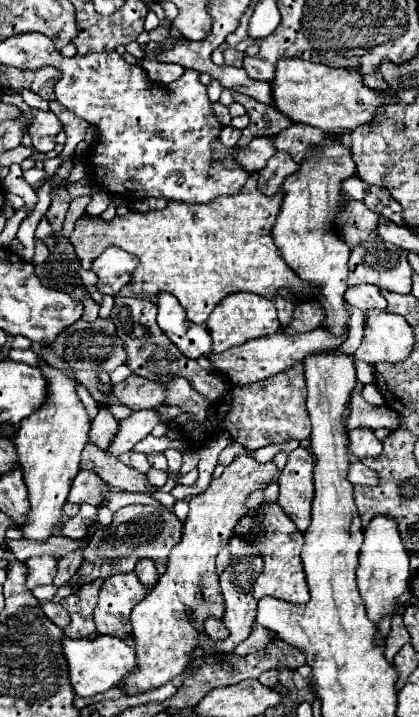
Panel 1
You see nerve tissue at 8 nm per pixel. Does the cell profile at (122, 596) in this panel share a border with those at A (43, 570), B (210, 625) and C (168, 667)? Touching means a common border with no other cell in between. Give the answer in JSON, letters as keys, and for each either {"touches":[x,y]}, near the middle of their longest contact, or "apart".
{"A":"apart","B":"apart","C":{"touches":[131,612]}}

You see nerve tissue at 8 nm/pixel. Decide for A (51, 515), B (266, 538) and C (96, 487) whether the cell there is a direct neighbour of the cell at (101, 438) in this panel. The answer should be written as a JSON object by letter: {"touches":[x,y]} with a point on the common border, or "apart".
{"A":{"touches":[88,431]},"B":"apart","C":"apart"}

